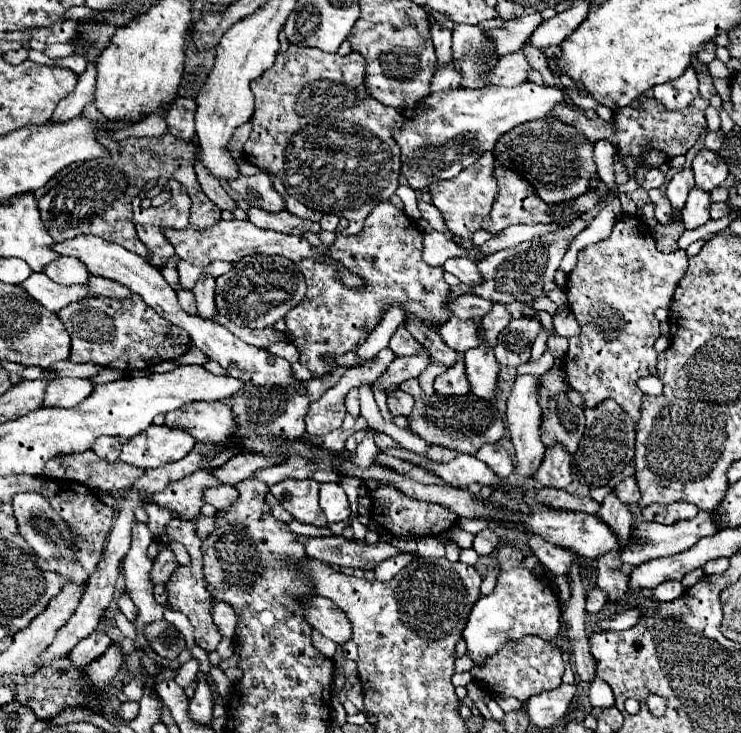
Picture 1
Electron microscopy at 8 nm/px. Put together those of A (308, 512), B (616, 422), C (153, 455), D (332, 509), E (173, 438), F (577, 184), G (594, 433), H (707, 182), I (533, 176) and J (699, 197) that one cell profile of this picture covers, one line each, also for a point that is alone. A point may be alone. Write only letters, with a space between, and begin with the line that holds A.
A
B G
C E
D
F I
H
J

